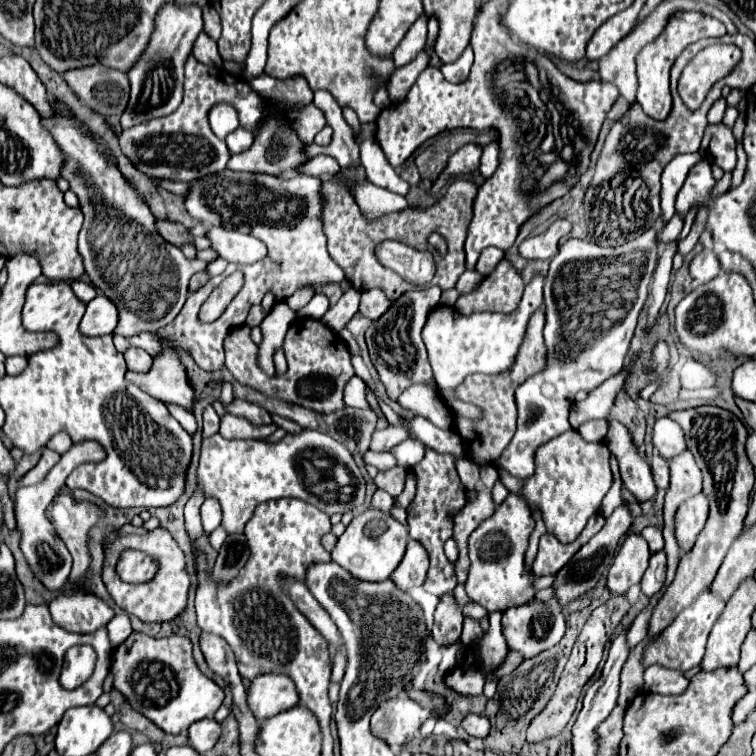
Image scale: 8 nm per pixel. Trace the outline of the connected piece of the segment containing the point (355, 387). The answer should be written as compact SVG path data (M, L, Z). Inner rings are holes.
M354 376L346 384L344 402L346 402L346 406L352 406L352 408L366 408L366 410L370 410L370 404L366 400L366 384L358 376Z

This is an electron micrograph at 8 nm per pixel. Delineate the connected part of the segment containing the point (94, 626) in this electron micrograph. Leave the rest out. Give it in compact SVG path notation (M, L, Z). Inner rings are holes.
M74 590L60 592L50 602L50 614L60 628L76 634L88 634L106 626L116 612L96 594Z

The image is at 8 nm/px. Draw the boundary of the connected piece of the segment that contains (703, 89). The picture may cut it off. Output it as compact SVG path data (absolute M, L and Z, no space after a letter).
M716 44L698 52L696 58L684 68L678 82L678 94L684 104L692 110L700 108L710 88L718 80L726 78L740 60L742 50L732 44Z

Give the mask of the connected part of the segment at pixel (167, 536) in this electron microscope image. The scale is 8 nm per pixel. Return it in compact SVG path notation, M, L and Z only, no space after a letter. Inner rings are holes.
M158 526L150 532L144 532L144 534L124 534L124 536L118 536L116 530L112 530L104 542L104 568L102 568L102 580L108 588L108 594L112 596L112 600L122 608L126 610L128 614L134 614L138 616L142 622L170 622L174 620L176 616L180 616L186 608L186 602L188 602L188 592L190 592L190 576L186 572L186 560L184 560L184 552L180 550L180 546L174 542L172 534ZM126 548L136 548L136 550L142 550L142 552L148 552L152 554L158 562L160 562L160 570L156 574L156 578L148 584L126 584L118 578L116 574L116 560L118 556L126 550Z

